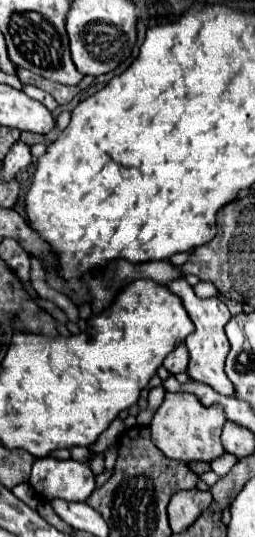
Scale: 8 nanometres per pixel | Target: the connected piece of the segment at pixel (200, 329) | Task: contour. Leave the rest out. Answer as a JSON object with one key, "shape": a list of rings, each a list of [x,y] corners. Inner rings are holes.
{"shape":[[[185,278],[173,280],[167,286],[169,286],[169,290],[173,290],[183,300],[183,306],[187,308],[187,312],[189,312],[193,324],[195,324],[195,332],[185,342],[187,350],[189,350],[187,374],[191,376],[191,380],[207,384],[207,386],[211,386],[215,392],[219,392],[223,396],[235,396],[235,388],[233,388],[231,380],[225,376],[225,370],[223,370],[225,358],[227,358],[229,348],[231,348],[227,336],[225,336],[225,324],[231,320],[229,308],[225,306],[225,302],[221,298],[207,298],[207,300],[203,300],[203,298],[195,296],[193,288],[185,282]]]}

